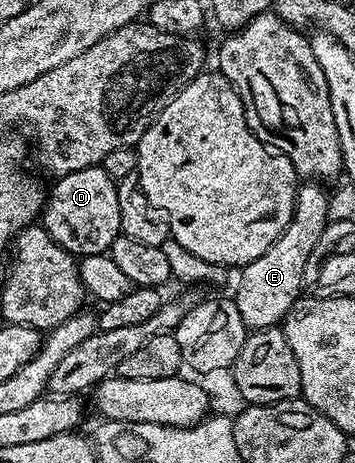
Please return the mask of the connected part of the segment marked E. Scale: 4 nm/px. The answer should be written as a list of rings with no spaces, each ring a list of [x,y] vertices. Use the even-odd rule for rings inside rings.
[[[305,182],[297,189],[297,201],[291,222],[283,234],[255,262],[240,269],[241,281],[237,284],[237,309],[243,318],[246,329],[276,328],[284,321],[296,300],[302,299],[303,266],[315,250],[315,242],[323,230],[331,223],[329,216],[329,196],[317,182]]]

